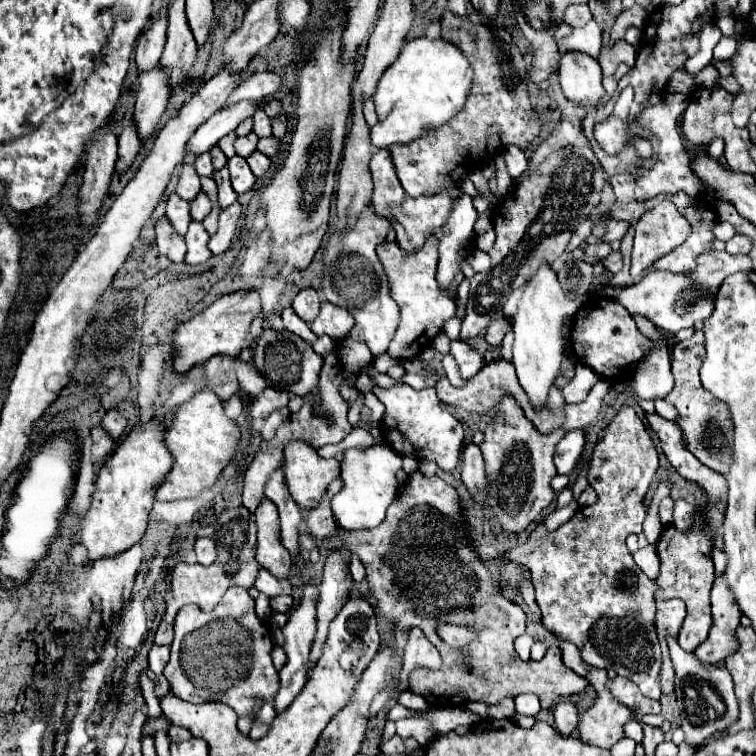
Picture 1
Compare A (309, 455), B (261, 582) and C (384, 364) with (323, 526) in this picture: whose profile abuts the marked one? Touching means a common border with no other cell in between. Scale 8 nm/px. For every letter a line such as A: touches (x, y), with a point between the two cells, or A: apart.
A: touches (323, 497)
B: apart
C: apart

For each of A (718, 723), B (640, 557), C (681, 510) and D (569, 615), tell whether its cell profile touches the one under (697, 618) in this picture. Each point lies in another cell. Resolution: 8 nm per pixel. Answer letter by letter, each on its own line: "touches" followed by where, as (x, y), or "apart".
A: touches (682, 647)
B: touches (659, 562)
C: touches (688, 530)
D: touches (655, 589)

